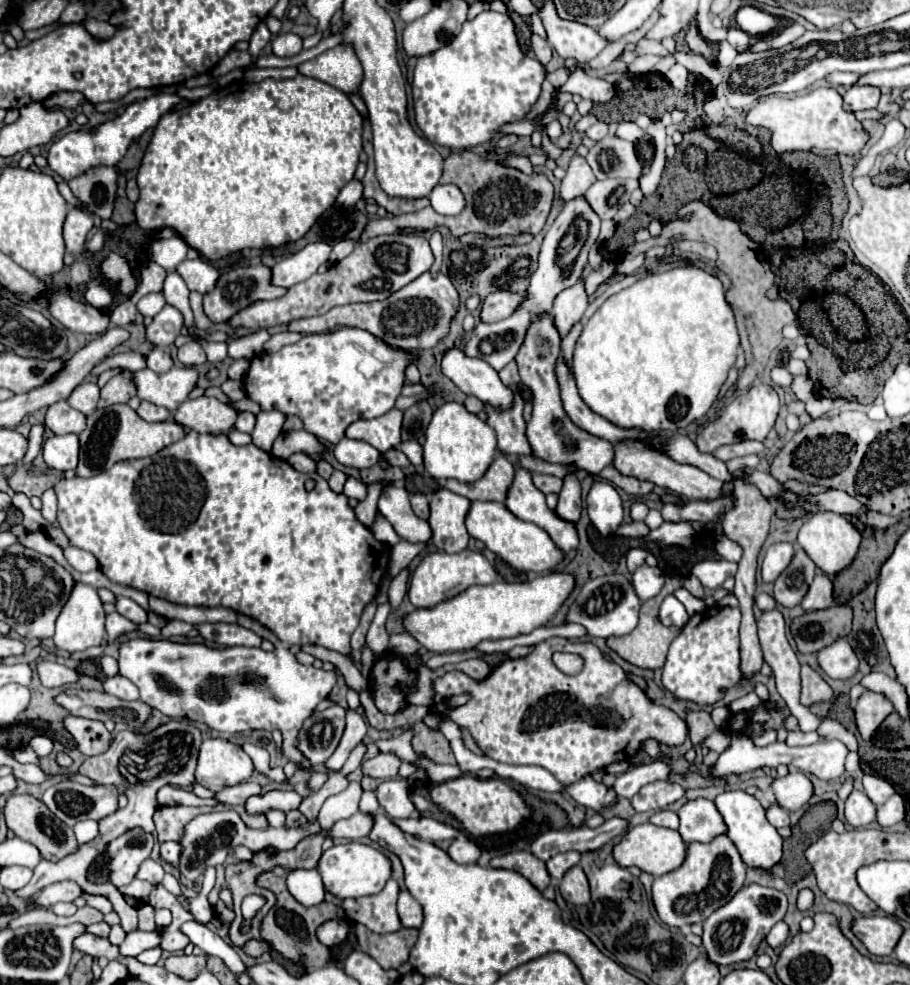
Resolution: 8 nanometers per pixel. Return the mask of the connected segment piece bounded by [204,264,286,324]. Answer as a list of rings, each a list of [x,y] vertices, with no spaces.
[[[240,266],[240,268],[230,268],[228,272],[220,274],[220,280],[216,284],[216,288],[204,296],[204,312],[206,316],[216,322],[222,324],[226,322],[230,316],[234,316],[240,308],[256,302],[256,300],[272,300],[286,294],[284,288],[276,288],[270,284],[270,268],[268,266]]]

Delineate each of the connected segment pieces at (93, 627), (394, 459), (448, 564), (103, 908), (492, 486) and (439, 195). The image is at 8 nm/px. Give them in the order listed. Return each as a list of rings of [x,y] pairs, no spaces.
[[[74,582],[72,594],[56,620],[54,644],[66,652],[82,652],[90,646],[100,646],[100,642],[104,640],[104,634],[106,634],[104,624],[106,624],[106,612],[104,612],[104,606],[102,606],[102,600],[100,600],[96,588],[82,584],[82,582]]]
[[[388,450],[388,452],[386,452],[386,460],[388,460],[392,466],[398,466],[398,468],[410,466],[410,460],[406,458],[406,454],[402,454],[402,452],[398,452],[398,450]]]
[[[462,550],[458,554],[432,552],[420,560],[410,576],[408,598],[416,608],[430,608],[442,600],[448,600],[472,584],[492,584],[498,578],[494,566],[480,554],[472,550]]]
[[[83,892],[81,894],[81,897],[83,897],[86,900],[87,905],[100,910],[100,912],[102,912],[104,915],[113,910],[111,902],[105,896],[92,895]]]
[[[498,454],[488,470],[484,472],[482,478],[476,482],[456,482],[456,480],[446,480],[444,488],[450,492],[456,492],[468,500],[494,500],[494,502],[504,502],[508,486],[514,478],[514,466],[508,462],[504,454]]]
[[[438,184],[430,192],[430,204],[438,214],[456,216],[464,210],[464,194],[460,194],[460,188],[454,184]]]

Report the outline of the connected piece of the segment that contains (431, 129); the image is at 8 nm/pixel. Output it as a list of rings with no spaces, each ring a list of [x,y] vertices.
[[[492,10],[482,12],[474,20],[466,20],[462,32],[448,46],[440,48],[434,54],[418,58],[412,80],[414,112],[418,104],[416,124],[430,142],[448,146],[452,150],[466,150],[488,142],[502,124],[524,120],[526,112],[540,96],[544,72],[544,66],[536,58],[528,58],[520,50],[514,24],[508,14],[498,14]]]

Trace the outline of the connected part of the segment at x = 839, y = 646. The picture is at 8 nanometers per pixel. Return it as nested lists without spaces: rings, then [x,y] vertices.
[[[838,638],[834,644],[826,646],[816,656],[818,656],[820,668],[830,678],[846,680],[846,678],[852,678],[854,672],[858,670],[858,658],[844,638]]]

